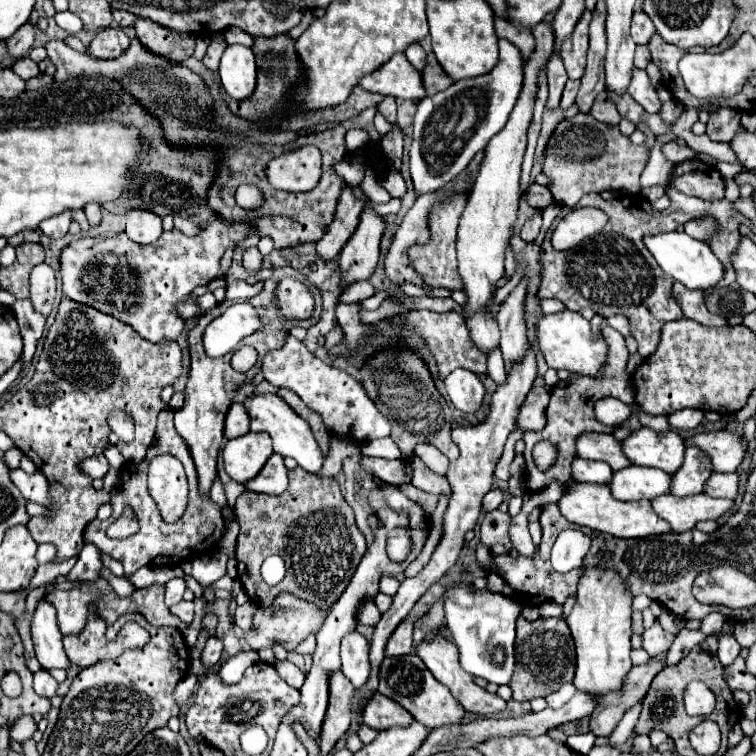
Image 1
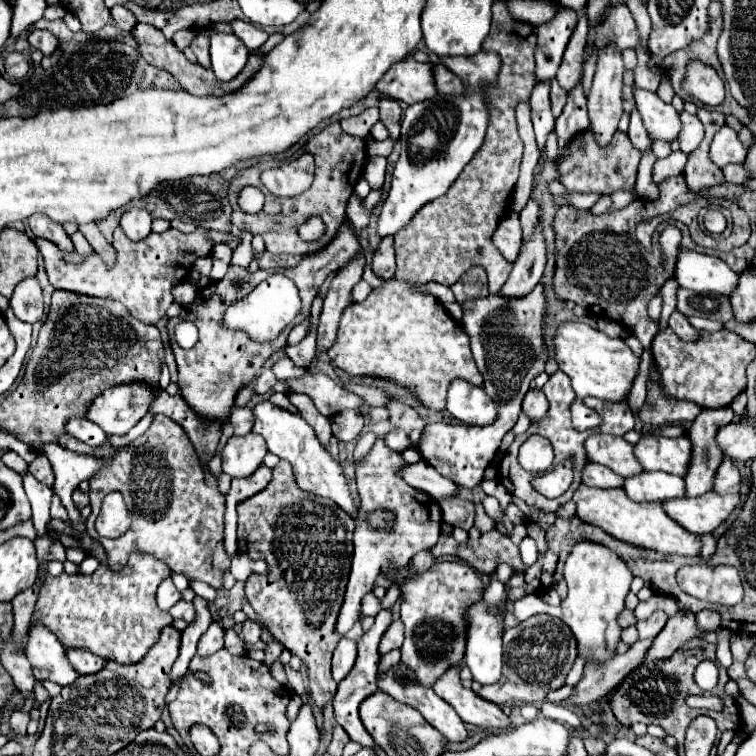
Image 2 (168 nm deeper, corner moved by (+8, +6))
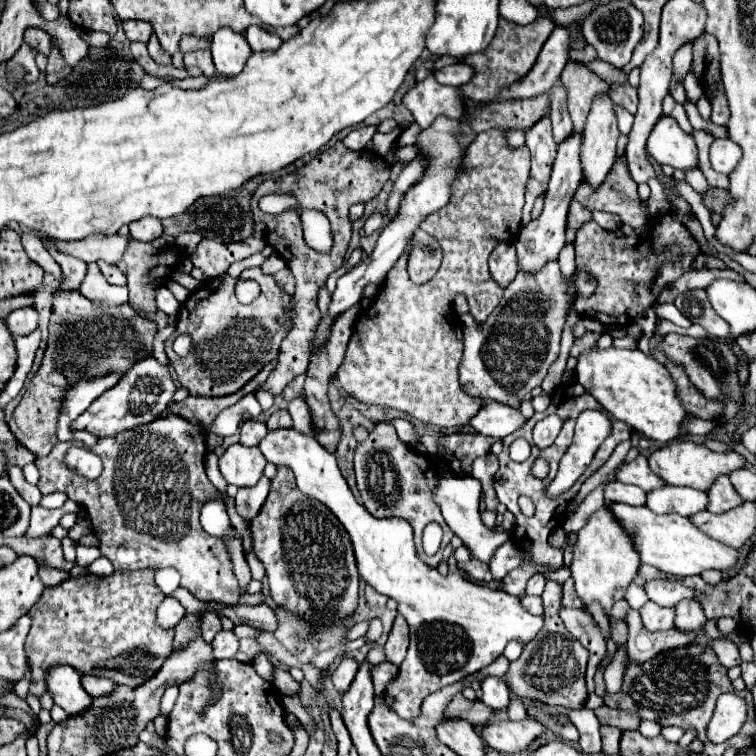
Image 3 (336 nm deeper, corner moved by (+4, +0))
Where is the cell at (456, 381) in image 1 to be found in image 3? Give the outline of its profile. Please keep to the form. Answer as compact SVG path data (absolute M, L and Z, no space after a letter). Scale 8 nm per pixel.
M499 402L483 404L483 408L479 408L479 412L469 420L469 426L475 432L491 438L505 438L507 434L515 432L523 424L525 418L521 416L519 410L511 406L503 406Z

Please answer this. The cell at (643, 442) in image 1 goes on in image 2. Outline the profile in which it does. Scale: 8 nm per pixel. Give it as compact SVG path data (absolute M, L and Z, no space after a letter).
M687 434L679 438L643 436L635 444L635 456L645 470L685 476L691 464L691 440Z

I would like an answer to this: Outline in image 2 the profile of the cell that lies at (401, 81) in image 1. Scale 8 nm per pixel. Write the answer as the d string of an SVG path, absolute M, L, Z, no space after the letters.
M405 58L387 70L379 80L379 92L405 104L417 104L431 100L437 94L431 64L419 64L413 58Z

